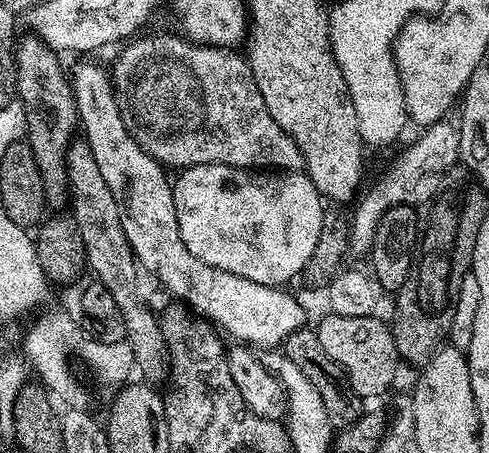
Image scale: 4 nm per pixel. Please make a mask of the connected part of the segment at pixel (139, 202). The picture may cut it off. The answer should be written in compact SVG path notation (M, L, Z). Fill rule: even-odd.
M77 65L71 69L71 84L73 99L77 104L79 125L82 130L85 128L84 141L89 145L95 164L99 167L99 172L103 175L103 180L118 205L119 223L122 224L123 234L126 235L136 264L142 270L145 268L151 276L157 277L158 283L173 296L170 298L184 303L194 314L200 315L218 330L226 329L234 337L232 339L234 342L248 343L250 346L280 346L285 338L293 334L294 328L302 324L300 311L293 309L292 295L281 293L285 291L277 287L253 285L242 277L231 275L227 271L219 271L219 267L211 267L203 263L203 259L195 259L195 255L187 251L187 243L183 243L183 235L179 235L170 178L165 178L166 170L161 163L143 151L143 147L139 147L139 143L135 143L135 139L129 134L129 128L123 123L123 115L117 106L117 97L113 93L110 74L106 70L104 73L97 65Z

